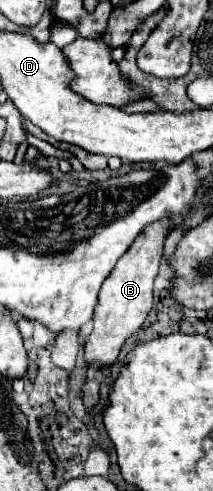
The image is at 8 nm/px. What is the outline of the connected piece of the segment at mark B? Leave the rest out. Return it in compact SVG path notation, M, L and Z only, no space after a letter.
M166 222L150 224L132 244L132 248L118 260L112 274L100 288L98 306L94 308L94 328L84 342L84 358L86 366L100 362L100 368L110 368L120 354L122 344L140 330L152 308L152 284L158 274L158 266L162 260L162 246L166 240L168 226Z

